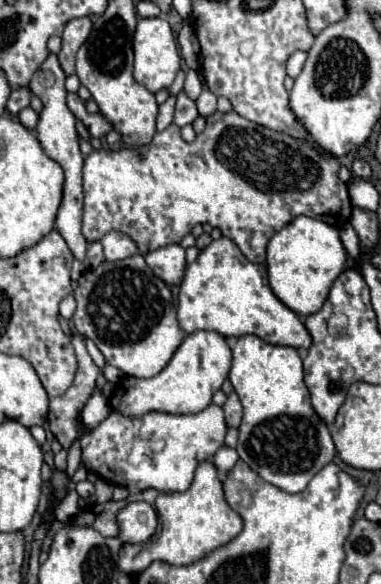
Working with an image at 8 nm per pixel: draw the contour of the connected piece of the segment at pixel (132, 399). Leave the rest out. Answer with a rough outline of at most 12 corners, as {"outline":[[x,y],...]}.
{"outline":[[216,331],[184,337],[156,377],[122,377],[110,407],[198,413],[232,363]]}

